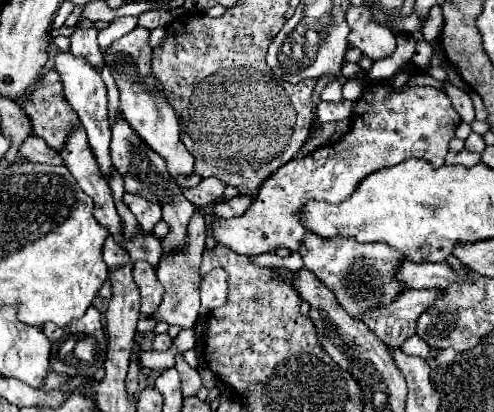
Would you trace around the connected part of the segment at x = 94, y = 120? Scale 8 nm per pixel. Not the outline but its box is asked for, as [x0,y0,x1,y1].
[56,52,114,178]

